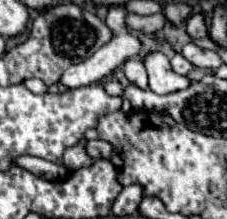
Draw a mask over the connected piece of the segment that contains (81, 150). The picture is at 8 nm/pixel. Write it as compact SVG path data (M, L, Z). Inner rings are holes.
M82 138L74 147L66 149L66 153L64 153L64 167L76 171L76 169L80 169L80 167L88 167L88 163L94 163L94 159L88 157L86 144L87 141Z

